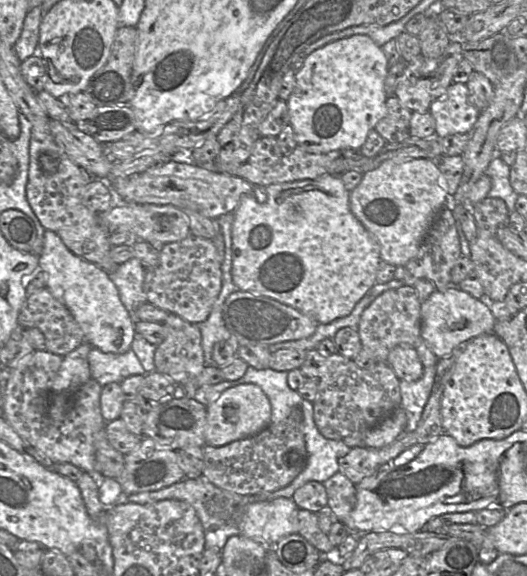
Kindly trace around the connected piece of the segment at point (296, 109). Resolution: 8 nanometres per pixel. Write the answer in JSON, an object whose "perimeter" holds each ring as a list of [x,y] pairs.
{"perimeter":[[[367,35],[342,38],[315,50],[307,56],[304,66],[296,74],[296,83],[287,100],[289,124],[295,132],[295,140],[312,154],[340,153],[347,148],[360,149],[370,130],[387,114],[388,95],[385,80],[389,64],[382,47]]]}

